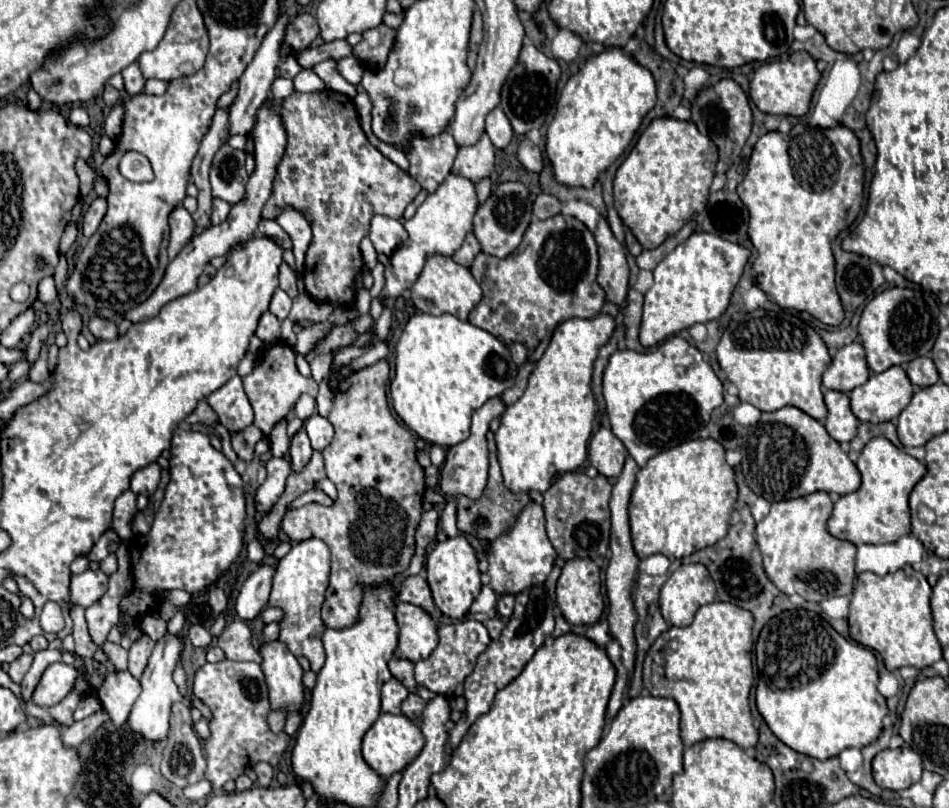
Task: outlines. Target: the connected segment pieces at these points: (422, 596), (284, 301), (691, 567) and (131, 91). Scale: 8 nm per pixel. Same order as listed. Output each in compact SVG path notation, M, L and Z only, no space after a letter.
M424 572L416 574L416 576L408 576L402 584L400 584L400 592L398 592L398 600L400 602L410 602L414 606L420 606L424 612L432 614L436 612L436 606L432 602L430 596L430 586L426 582Z
M276 290L274 296L272 296L272 302L270 302L270 312L278 318L278 320L286 320L288 318L288 312L292 308L292 298L284 292L284 290Z
M682 564L660 590L660 612L670 626L690 626L700 606L714 602L716 586L704 564Z
M138 62L130 64L128 68L124 68L122 70L122 76L124 76L124 90L126 90L128 96L136 96L136 94L142 92L146 80L142 78L142 72L140 72Z

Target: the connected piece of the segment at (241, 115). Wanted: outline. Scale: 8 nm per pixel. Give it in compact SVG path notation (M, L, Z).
M282 14L276 22L276 26L266 34L260 50L256 52L254 60L248 64L248 68L244 70L244 74L240 76L240 86L238 86L238 94L228 110L228 136L236 136L236 134L248 134L254 126L254 118L256 118L256 112L258 108L266 102L268 98L268 92L272 88L272 82L276 80L278 76L278 62L280 62L280 44L284 42L284 26L286 26L286 16Z

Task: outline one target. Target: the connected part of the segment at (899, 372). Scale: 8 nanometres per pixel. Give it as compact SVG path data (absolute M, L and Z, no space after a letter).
M892 366L850 392L850 408L860 422L882 424L894 420L910 402L914 386L902 366Z

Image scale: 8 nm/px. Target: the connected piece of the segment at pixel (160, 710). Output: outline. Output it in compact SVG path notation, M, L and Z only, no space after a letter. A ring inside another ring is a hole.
M166 634L162 640L156 642L156 648L148 660L148 666L140 678L140 686L142 686L142 694L138 696L132 712L130 712L130 718L128 718L128 726L144 736L144 740L148 742L160 742L160 740L166 740L166 734L168 734L168 718L170 718L170 706L178 700L182 700L174 680L172 680L172 672L180 660L180 654L182 654L182 640L172 636L172 634Z

